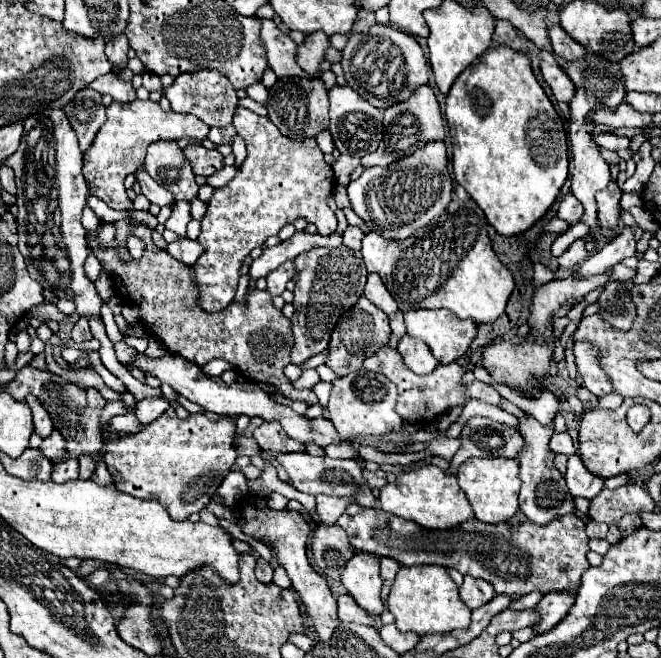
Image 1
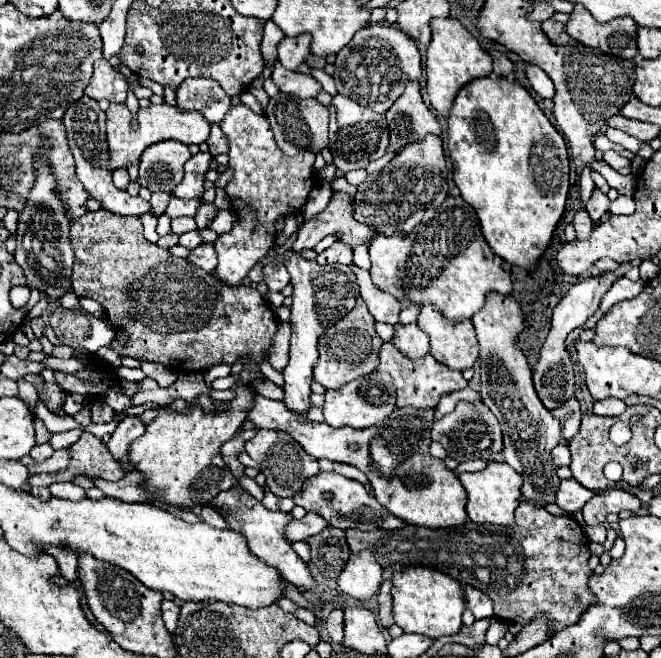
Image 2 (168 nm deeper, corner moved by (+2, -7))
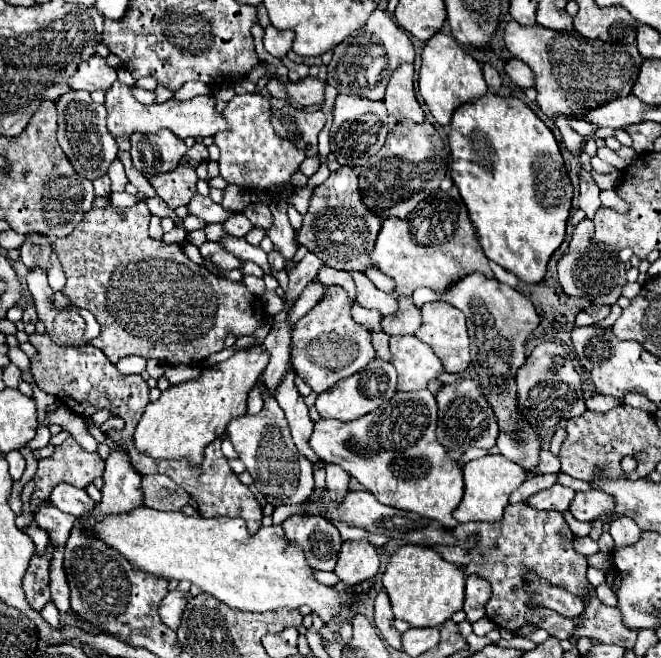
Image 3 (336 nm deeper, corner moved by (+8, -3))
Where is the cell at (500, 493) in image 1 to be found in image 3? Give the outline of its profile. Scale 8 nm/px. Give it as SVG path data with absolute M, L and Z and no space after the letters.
M487 455L481 459L473 459L463 467L465 475L465 495L459 507L453 511L453 517L459 523L467 521L501 521L503 509L509 503L509 495L527 479L527 473L517 463L501 457L501 455Z

